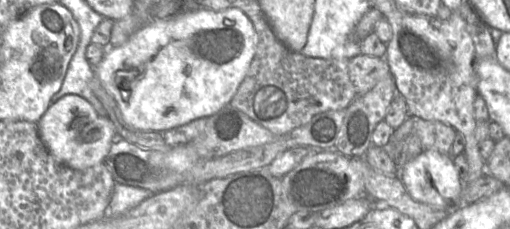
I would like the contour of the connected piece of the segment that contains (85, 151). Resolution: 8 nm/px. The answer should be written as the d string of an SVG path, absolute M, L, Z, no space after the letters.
M66 95L51 104L37 122L37 127L48 151L58 161L76 170L104 163L104 158L117 138L111 121L99 115L85 99L77 95Z

